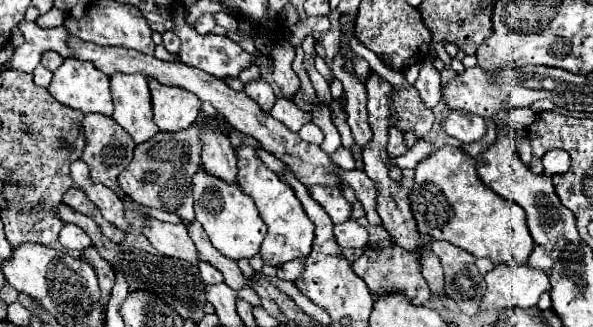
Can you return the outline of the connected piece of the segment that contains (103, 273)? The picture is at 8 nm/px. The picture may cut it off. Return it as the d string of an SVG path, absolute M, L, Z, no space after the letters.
M88 247L88 249L82 251L80 255L86 255L86 259L94 265L94 271L96 271L98 281L100 281L100 291L102 291L102 299L100 299L100 303L106 305L108 299L110 299L112 285L114 285L114 271L112 271L112 267L98 255L98 251L96 251L94 247Z

